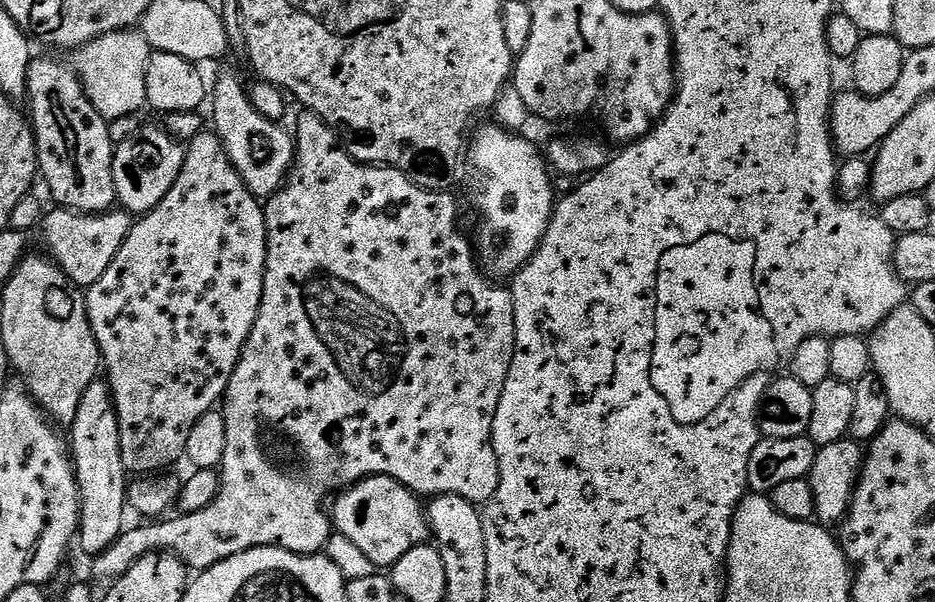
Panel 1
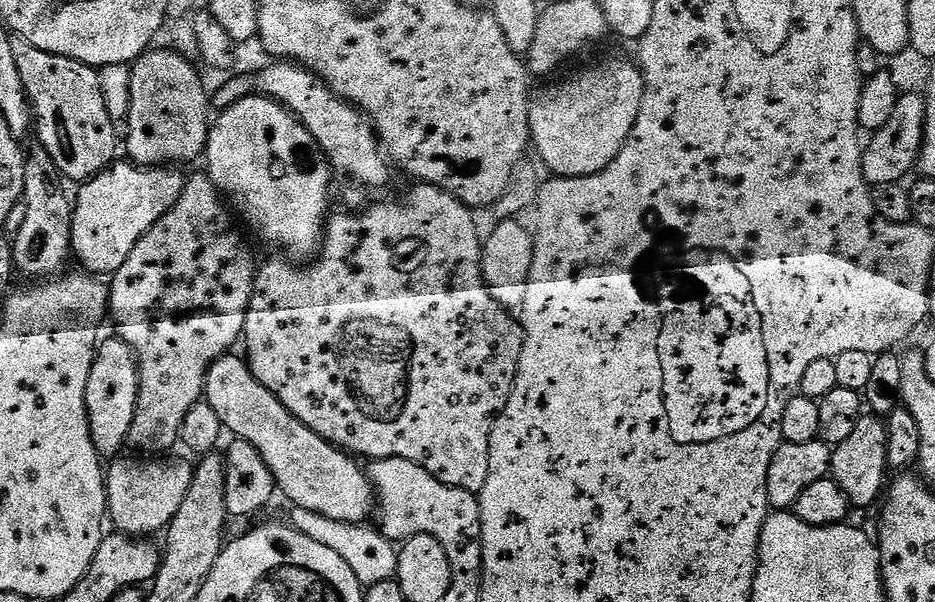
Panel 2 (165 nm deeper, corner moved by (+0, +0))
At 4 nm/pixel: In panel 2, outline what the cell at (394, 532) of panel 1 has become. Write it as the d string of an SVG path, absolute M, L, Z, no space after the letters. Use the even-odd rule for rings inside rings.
M225 354L220 356L210 366L210 370L204 379L203 399L218 414L221 425L228 428L231 434L237 440L250 442L258 454L262 454L262 462L270 466L270 474L274 474L276 487L279 495L285 496L289 500L289 505L314 510L314 514L322 514L326 518L332 518L334 522L344 522L346 524L363 525L368 515L373 515L377 507L376 493L372 491L372 484L368 481L367 471L363 467L359 468L357 461L349 453L339 449L331 444L329 440L323 440L310 426L298 422L286 406L250 370L247 359L243 355L232 356L236 354Z

